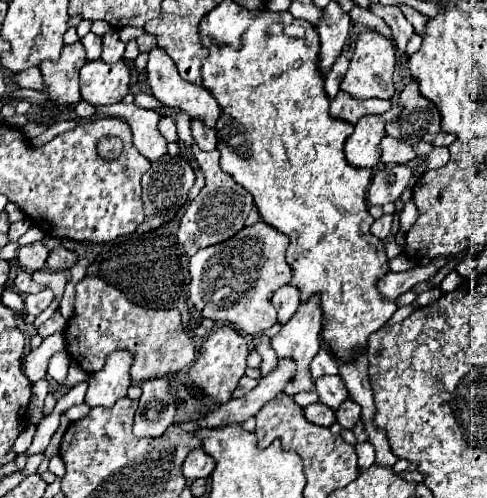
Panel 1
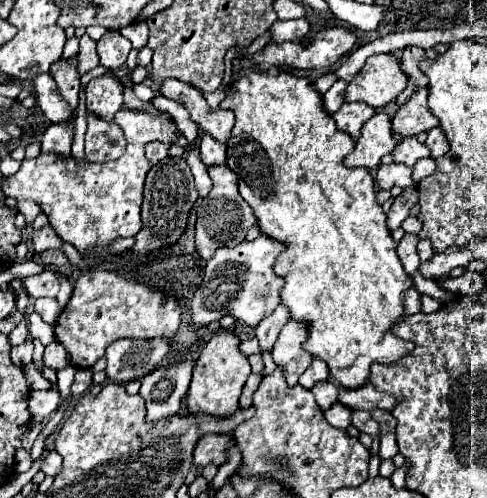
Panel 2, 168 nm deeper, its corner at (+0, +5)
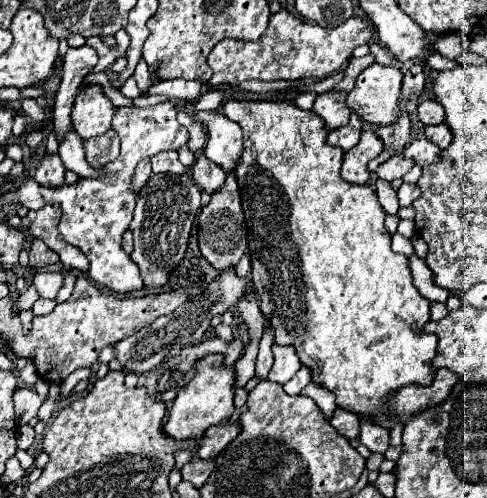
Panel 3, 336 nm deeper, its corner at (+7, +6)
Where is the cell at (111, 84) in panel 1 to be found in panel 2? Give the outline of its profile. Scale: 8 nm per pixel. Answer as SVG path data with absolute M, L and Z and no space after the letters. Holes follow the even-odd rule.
M106 72L92 78L86 86L86 106L94 114L100 114L106 122L112 122L114 114L122 108L124 84L114 72Z

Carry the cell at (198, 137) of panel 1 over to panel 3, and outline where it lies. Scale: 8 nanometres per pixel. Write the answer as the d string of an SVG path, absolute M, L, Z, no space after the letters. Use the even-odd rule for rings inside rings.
M201 153L199 159L195 161L191 173L193 173L195 183L197 183L203 191L207 191L209 195L217 193L217 191L225 185L225 177L227 177L225 171L223 171L219 165L215 165L213 161L209 161L203 153Z

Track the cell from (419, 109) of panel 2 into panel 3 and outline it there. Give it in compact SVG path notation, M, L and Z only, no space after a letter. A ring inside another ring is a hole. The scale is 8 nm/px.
M433 99L421 101L417 111L419 111L419 119L423 125L439 125L445 121L445 109Z

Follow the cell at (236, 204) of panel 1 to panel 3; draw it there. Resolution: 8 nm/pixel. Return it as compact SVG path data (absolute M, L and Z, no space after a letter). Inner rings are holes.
M227 175L225 189L221 193L215 193L211 197L211 203L201 209L199 213L199 247L203 257L217 269L233 269L239 259L243 257L247 249L247 233L243 225L243 209L241 209L241 197L239 197L239 187L235 175Z

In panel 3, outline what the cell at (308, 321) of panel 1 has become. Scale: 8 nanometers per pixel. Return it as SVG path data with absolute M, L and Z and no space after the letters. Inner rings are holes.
M273 345L273 367L269 373L269 381L275 381L279 385L285 385L299 369L301 363L297 361L297 353L293 353L293 347L281 347Z

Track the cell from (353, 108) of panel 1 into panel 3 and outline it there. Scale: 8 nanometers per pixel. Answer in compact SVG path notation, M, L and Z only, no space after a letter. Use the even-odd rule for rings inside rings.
M351 113L351 121L349 125L337 129L337 131L329 131L327 135L327 145L337 145L341 147L343 151L349 151L353 149L359 139L361 139L361 131L363 131L363 123L361 119L357 117L357 113Z

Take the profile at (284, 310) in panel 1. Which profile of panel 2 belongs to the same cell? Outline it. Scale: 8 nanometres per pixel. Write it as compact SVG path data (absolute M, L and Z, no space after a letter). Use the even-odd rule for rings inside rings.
M278 304L276 310L256 326L256 338L260 340L262 350L272 350L278 338L278 332L288 322L288 318L290 318L290 310L284 304Z

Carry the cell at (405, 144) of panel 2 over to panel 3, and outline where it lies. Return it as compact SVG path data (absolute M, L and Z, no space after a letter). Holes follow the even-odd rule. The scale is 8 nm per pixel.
M417 139L417 141L413 141L405 147L403 155L413 157L421 167L425 167L425 165L431 165L431 163L439 161L441 149L435 143L431 143L429 139Z

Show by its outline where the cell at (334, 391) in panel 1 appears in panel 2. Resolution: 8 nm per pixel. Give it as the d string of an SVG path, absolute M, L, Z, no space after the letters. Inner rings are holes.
M364 384L356 390L344 390L342 386L338 386L338 402L348 408L360 408L360 410L372 410L372 408L392 410L392 406L396 404L392 396L384 396L382 392L374 390L372 384Z

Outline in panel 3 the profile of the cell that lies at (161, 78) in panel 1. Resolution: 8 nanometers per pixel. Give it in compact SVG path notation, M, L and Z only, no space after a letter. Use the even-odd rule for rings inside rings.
M193 103L185 105L183 111L197 121L205 121L207 127L207 147L205 155L221 165L225 173L233 173L235 167L241 163L241 153L243 153L243 133L241 127L235 121L229 121L225 115L217 111L207 111L207 113L197 113L193 115Z

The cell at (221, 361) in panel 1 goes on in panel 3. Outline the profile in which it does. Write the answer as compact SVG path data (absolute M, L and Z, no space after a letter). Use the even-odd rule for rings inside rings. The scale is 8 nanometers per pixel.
M205 357L197 363L197 375L191 379L189 385L185 385L177 399L173 401L173 407L169 411L169 419L165 423L165 433L177 441L185 439L201 439L207 427L219 425L229 421L233 415L233 381L235 371L233 369L221 369L221 357Z

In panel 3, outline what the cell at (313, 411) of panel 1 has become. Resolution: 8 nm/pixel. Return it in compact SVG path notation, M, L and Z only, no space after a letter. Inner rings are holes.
M337 409L333 419L331 419L333 429L337 429L337 433L341 433L345 439L355 439L359 437L359 417L355 413L345 413L343 409Z

